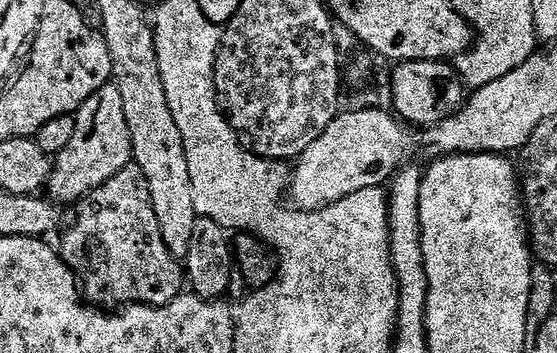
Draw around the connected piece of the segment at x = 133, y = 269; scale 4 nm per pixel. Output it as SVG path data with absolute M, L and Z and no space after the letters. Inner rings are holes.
M135 164L122 168L122 172L111 178L103 190L81 198L75 203L74 210L80 218L70 234L70 251L66 250L62 256L70 267L74 270L84 267L86 248L97 244L102 260L97 262L95 269L121 307L133 304L165 306L180 297L186 286L186 271L170 248L166 248L166 240L162 240L162 228L158 228L158 216L154 216L154 200L150 200L150 184ZM133 205L138 206L132 214L138 220L136 233L132 233L134 228L128 224L128 209Z

